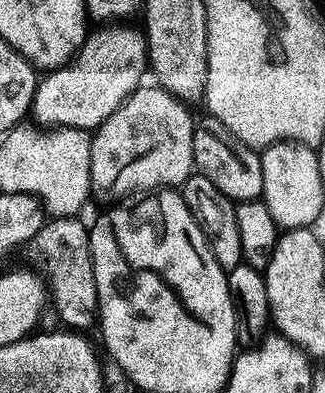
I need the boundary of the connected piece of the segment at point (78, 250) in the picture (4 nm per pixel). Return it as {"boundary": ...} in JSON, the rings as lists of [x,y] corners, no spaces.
{"boundary":[[[50,218],[39,233],[35,233],[31,244],[33,255],[37,258],[36,270],[43,276],[51,292],[51,303],[57,306],[57,315],[69,329],[85,329],[98,322],[97,290],[93,258],[89,248],[89,227],[80,223],[81,219]]]}

